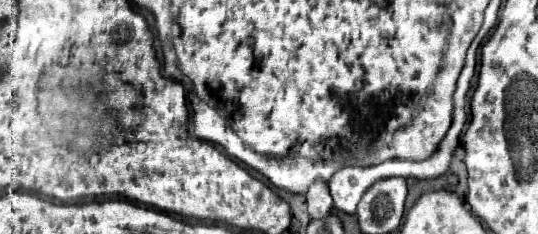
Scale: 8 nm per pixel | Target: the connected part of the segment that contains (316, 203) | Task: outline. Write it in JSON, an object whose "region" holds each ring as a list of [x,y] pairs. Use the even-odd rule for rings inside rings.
{"region":[[[324,180],[312,182],[306,192],[306,202],[308,202],[310,218],[324,218],[332,210],[332,198],[330,198],[328,184]]]}

